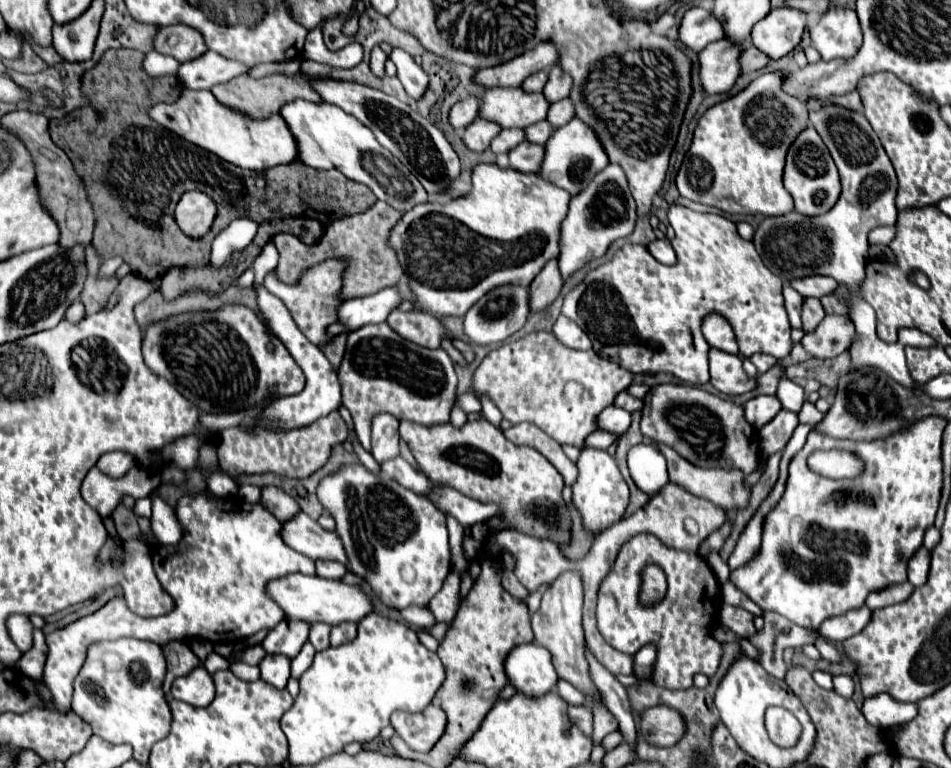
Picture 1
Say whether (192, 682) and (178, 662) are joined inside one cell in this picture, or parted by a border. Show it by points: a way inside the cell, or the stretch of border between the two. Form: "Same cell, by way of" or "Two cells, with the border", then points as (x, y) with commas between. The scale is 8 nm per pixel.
Two cells, with the border (169, 698), (173, 681), (178, 676), (183, 676), (184, 674), (190, 673), (193, 669), (195, 669), (195, 667), (198, 667), (202, 664)

